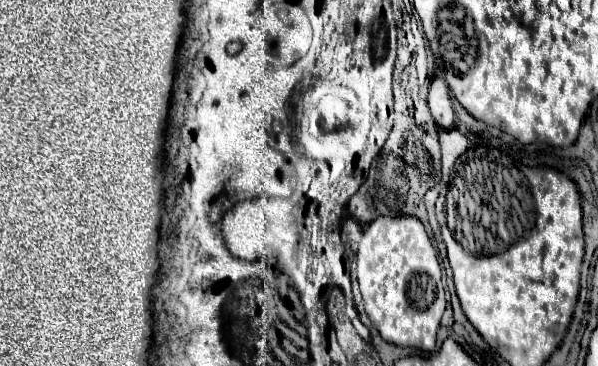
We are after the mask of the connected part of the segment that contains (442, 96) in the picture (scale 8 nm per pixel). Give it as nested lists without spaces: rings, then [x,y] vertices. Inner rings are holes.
[[[437,77],[429,87],[429,109],[435,119],[435,123],[441,129],[455,127],[455,111],[453,111],[453,99],[449,93],[449,85],[443,77]]]

